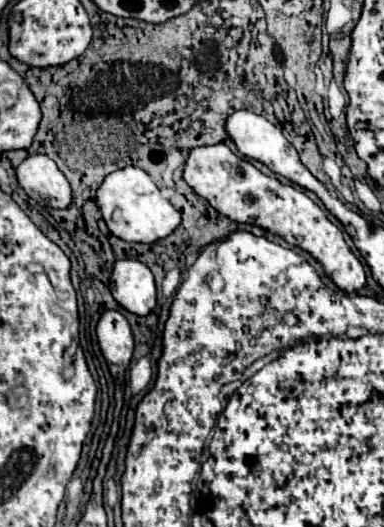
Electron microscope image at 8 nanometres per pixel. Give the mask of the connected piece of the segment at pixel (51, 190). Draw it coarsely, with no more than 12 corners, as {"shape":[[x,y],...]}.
{"shape":[[45,154],[17,166],[29,198],[51,208],[69,208],[71,184]]}

